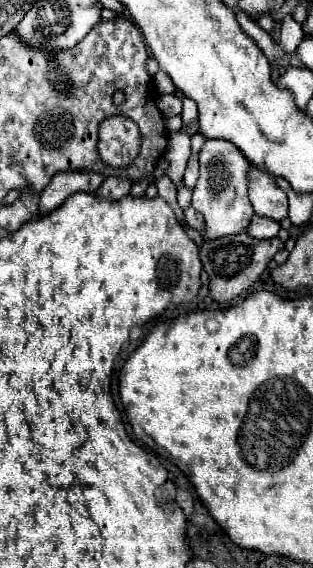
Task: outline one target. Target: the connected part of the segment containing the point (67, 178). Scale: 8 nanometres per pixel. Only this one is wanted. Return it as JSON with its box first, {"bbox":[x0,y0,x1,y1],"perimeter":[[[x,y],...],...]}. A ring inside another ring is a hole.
{"bbox":[40,171,104,215],"perimeter":[[[64,171],[58,173],[50,185],[40,195],[40,215],[46,215],[54,209],[58,209],[72,193],[96,193],[102,185],[104,177],[98,173],[86,173],[86,171]]]}

